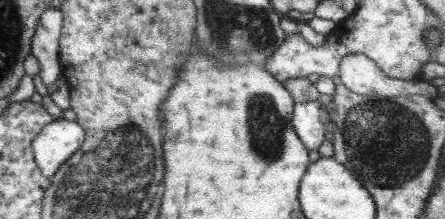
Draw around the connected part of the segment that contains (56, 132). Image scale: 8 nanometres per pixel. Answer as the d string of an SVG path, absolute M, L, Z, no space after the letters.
M57 118L37 136L33 149L42 174L52 179L59 169L87 141L85 128L78 121Z

